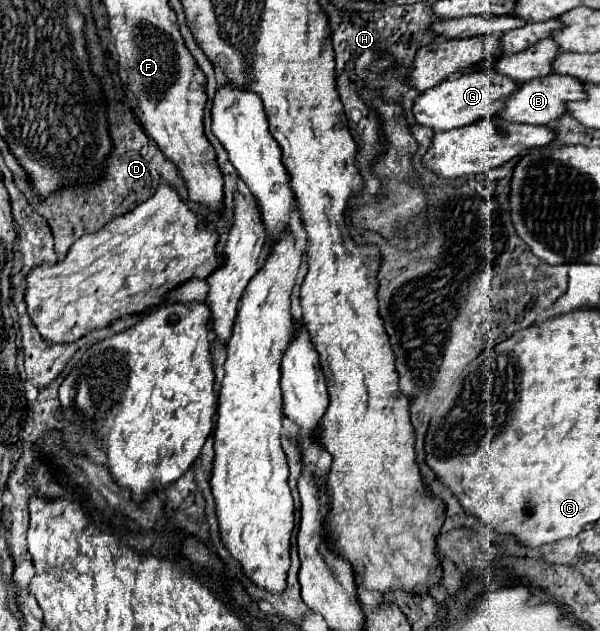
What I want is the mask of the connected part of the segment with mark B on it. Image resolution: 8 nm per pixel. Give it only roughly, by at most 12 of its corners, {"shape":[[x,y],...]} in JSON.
{"shape":[[550,74],[522,82],[498,118],[550,124],[582,100],[580,80]]}

